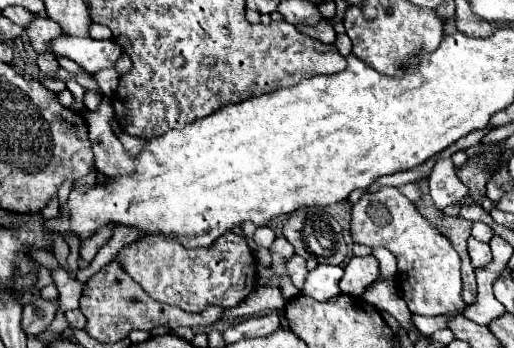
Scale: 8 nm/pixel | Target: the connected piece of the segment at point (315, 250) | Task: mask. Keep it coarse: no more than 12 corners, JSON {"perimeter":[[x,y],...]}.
{"perimeter":[[300,208],[284,224],[298,256],[340,266],[348,246],[340,224]]}

